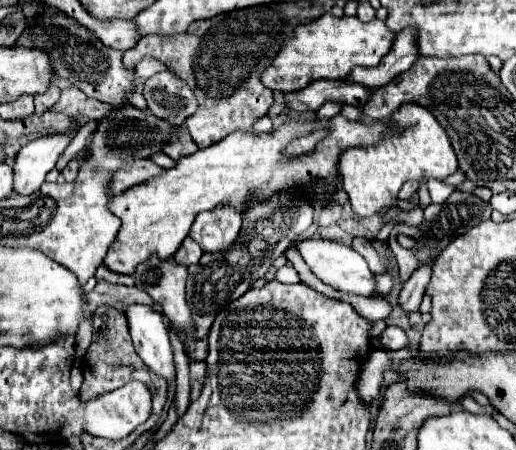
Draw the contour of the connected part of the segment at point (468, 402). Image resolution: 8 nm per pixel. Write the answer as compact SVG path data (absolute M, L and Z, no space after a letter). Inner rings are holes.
M465 396L460 400L460 404L463 409L473 414L485 414L492 416L493 407L492 405L482 406L478 404L471 396Z

